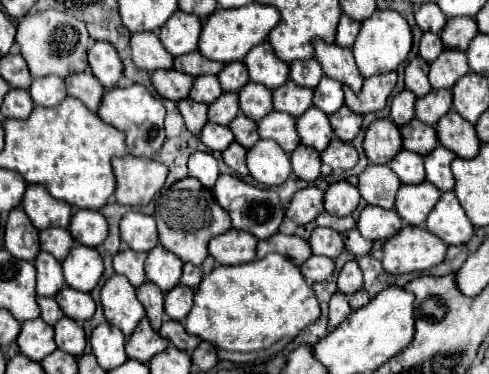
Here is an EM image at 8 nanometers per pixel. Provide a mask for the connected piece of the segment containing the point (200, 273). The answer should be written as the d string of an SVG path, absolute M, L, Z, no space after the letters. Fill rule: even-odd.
M207 256L207 260L201 264L201 266L193 266L193 264L185 264L183 266L183 274L181 274L181 280L179 284L185 284L189 288L197 288L201 284L201 280L213 270L215 266L215 260L211 256Z

